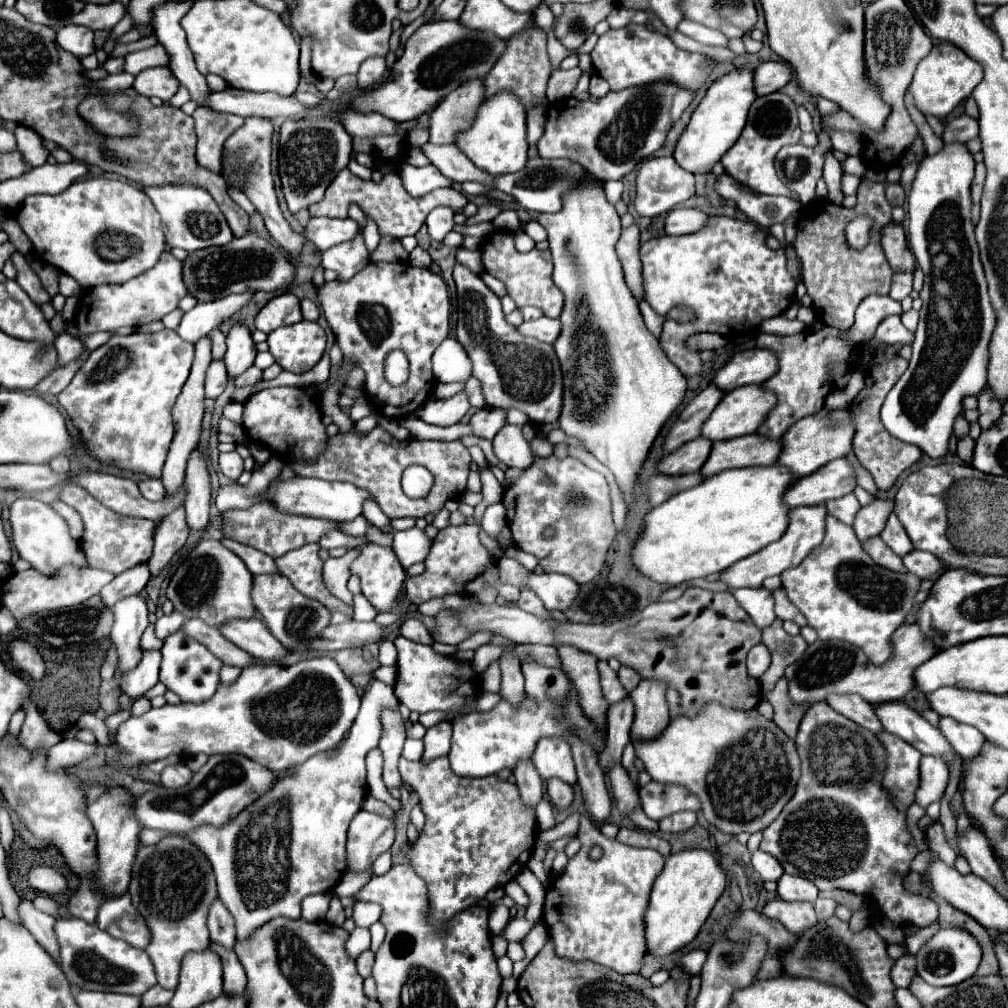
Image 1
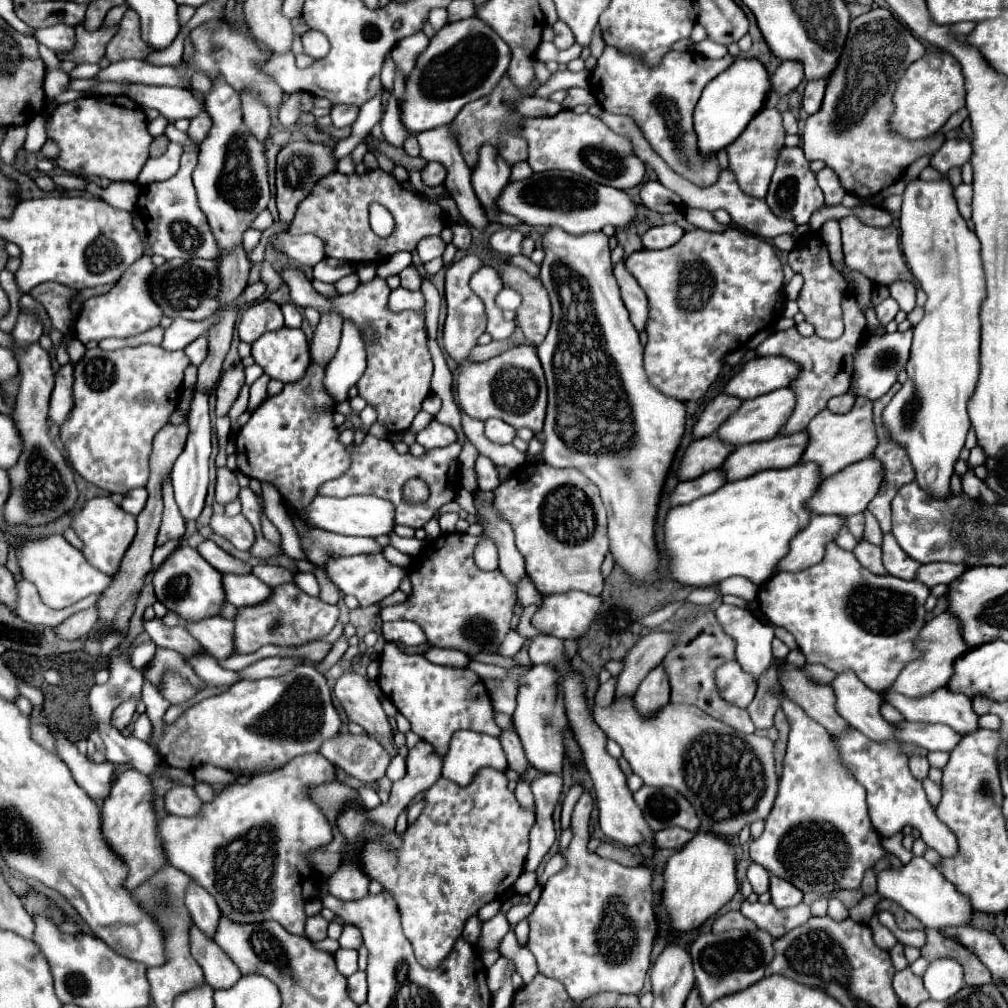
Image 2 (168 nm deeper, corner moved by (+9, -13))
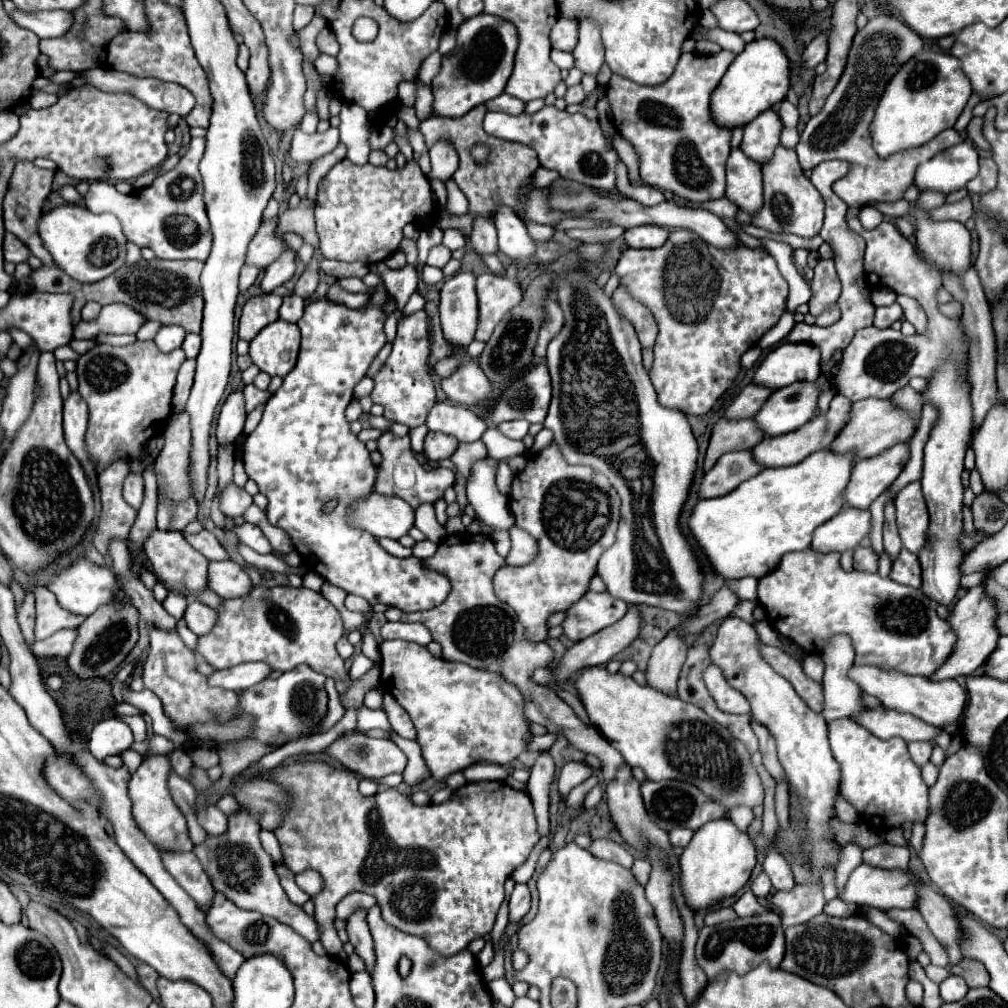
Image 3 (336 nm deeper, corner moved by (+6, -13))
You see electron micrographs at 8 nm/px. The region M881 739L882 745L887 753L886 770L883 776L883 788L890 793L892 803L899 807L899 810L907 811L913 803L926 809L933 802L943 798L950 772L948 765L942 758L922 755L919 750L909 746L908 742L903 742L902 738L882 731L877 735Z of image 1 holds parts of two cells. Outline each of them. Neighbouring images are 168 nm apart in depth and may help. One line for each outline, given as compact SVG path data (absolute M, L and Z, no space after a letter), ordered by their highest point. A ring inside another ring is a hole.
M882 731L877 737L881 739L887 753L883 788L888 790L892 803L899 807L899 810L907 811L907 808L915 803L922 753L890 732Z
M922 755L919 762L919 786L915 791L915 803L926 809L943 798L950 772L942 758Z

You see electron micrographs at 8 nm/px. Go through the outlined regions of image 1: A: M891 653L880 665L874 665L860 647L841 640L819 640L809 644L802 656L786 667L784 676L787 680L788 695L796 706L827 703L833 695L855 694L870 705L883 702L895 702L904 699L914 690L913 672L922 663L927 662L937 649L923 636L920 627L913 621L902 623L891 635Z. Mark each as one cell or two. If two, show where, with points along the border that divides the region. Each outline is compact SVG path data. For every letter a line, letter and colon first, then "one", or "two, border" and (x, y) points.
A: one

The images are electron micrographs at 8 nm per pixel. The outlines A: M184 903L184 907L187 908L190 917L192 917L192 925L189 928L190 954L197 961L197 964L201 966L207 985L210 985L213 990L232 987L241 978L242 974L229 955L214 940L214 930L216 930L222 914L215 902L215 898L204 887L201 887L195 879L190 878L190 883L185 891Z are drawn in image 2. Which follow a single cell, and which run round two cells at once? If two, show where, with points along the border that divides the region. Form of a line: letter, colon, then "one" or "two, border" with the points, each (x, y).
A: two, border (192, 924), (194, 923), (209, 937), (213, 938)

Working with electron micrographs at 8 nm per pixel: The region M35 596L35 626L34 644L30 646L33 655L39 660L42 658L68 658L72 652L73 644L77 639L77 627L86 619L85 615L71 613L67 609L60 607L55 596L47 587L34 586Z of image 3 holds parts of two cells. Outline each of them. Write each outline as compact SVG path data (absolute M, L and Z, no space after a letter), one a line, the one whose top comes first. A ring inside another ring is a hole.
M34 586L35 596L35 640L43 640L56 631L77 628L86 619L85 615L71 613L60 607L55 596L47 587Z
M66 628L56 631L43 640L34 640L30 646L33 655L39 660L42 658L68 658L72 652L73 644L77 639L77 628Z

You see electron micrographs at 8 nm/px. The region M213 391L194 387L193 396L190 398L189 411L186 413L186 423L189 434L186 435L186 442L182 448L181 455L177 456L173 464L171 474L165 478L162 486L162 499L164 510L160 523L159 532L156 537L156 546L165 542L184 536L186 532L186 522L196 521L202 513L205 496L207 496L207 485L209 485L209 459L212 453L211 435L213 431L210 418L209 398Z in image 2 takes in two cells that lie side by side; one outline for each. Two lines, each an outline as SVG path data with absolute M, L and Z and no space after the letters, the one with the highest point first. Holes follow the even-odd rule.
M194 387L193 396L190 398L189 411L186 413L186 423L189 434L186 435L186 442L182 448L181 455L177 456L173 464L170 479L174 490L174 499L177 503L181 515L187 521L196 521L202 513L205 496L207 496L207 485L209 485L209 459L212 453L211 435L213 431L210 418L209 398L213 391Z
M170 477L165 478L162 486L162 499L164 510L160 523L159 532L156 537L156 546L165 542L184 536L186 532L186 519L181 515L174 499L174 490Z

